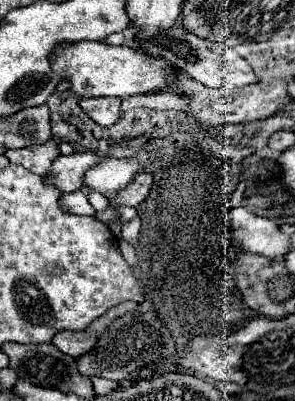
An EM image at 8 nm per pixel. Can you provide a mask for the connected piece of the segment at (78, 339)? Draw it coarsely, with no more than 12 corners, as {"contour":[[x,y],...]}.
{"contour":[[133,301],[111,307],[83,331],[59,331],[53,345],[65,355],[91,351],[109,323],[129,311]]}

